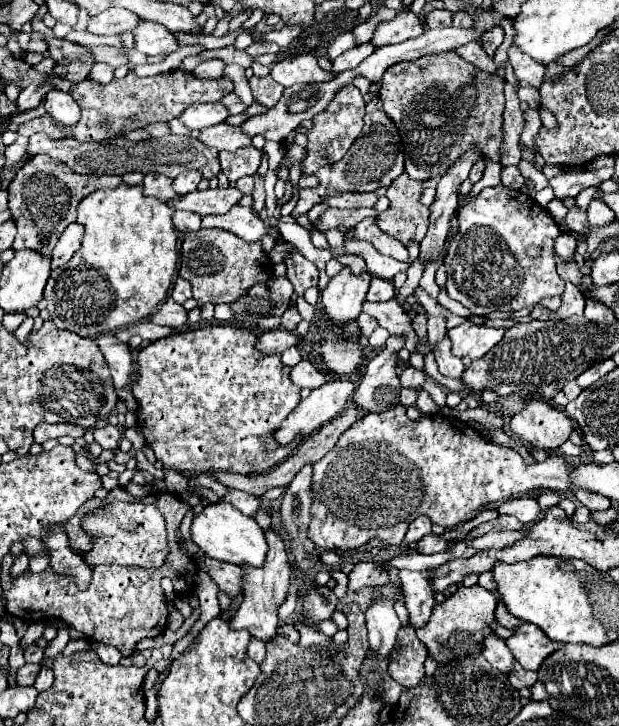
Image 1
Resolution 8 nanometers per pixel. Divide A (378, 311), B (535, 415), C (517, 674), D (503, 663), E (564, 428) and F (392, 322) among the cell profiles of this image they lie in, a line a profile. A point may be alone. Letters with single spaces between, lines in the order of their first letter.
A F
B E
C
D

